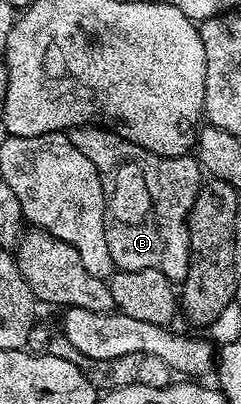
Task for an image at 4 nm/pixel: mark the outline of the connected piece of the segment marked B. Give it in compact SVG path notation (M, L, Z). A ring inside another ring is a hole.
M89 126L86 128L73 128L70 132L74 146L78 146L78 150L82 150L82 154L86 154L86 158L90 158L96 163L96 168L100 171L101 177L109 185L110 195L106 200L106 219L104 225L106 226L106 246L110 246L110 258L113 265L121 272L129 272L130 270L158 270L162 274L166 274L166 278L173 282L182 282L188 273L188 259L190 258L190 246L188 245L188 215L194 206L194 202L200 193L200 185L202 183L202 169L200 161L196 159L195 155L189 154L187 156L159 156L150 150L146 150L137 144L131 144L126 138L122 138L111 128L101 128L99 126Z

